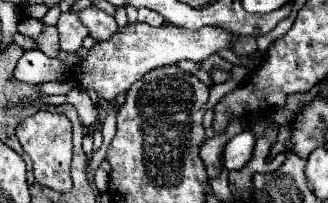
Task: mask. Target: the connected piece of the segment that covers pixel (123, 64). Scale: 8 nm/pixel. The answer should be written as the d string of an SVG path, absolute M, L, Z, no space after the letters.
M126 24L122 30L118 30L112 38L104 40L104 42L96 42L90 52L88 58L82 60L82 74L78 78L80 86L84 90L92 88L98 98L112 102L118 94L126 94L128 88L140 80L146 72L158 68L158 66L166 66L166 64L178 64L180 60L194 60L194 62L202 62L208 56L230 48L232 40L236 40L238 36L222 30L222 28L200 28L200 30L184 30L172 24L160 26L160 28L152 28L148 24Z

